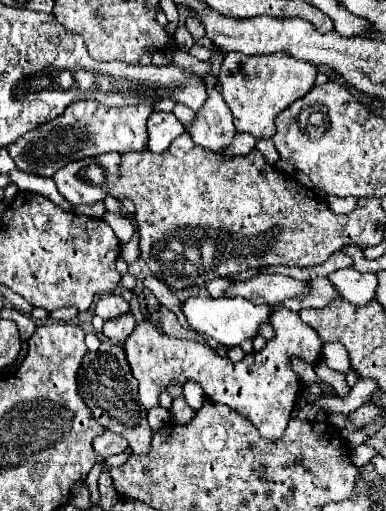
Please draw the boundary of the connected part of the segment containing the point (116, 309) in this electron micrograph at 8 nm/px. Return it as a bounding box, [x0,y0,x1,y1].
[94,293,130,321]

